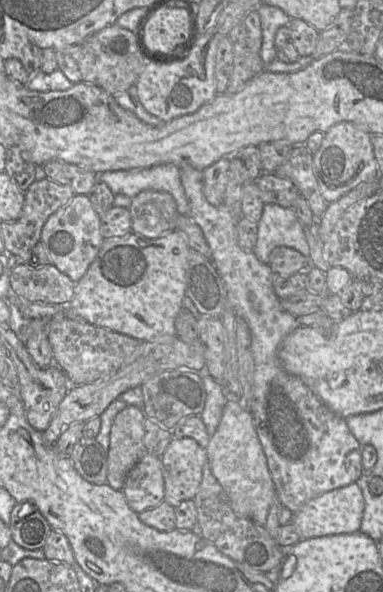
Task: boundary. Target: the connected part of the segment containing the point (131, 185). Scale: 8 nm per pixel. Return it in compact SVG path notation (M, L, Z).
M166 163L147 168L133 168L127 170L105 171L98 174L98 180L105 182L114 195L124 194L134 198L144 190L163 191L171 194L176 202L177 211L180 215L189 214L189 202L181 183L180 168L174 164Z

